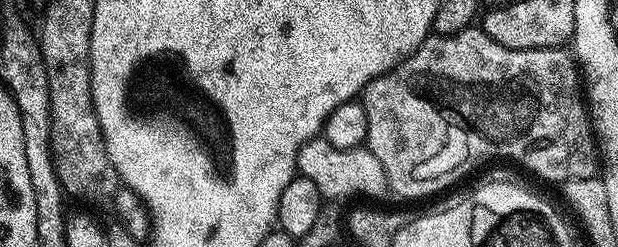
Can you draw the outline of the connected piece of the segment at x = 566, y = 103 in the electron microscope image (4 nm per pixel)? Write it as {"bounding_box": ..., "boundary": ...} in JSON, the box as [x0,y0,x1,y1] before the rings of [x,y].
{"bounding_box":[360,26,599,200],"boundary":[[[477,26],[467,27],[459,34],[450,36],[431,34],[410,56],[406,56],[397,63],[391,71],[384,72],[379,78],[372,80],[365,87],[360,102],[365,107],[367,116],[367,147],[385,171],[388,191],[394,192],[397,196],[406,196],[409,200],[429,196],[432,192],[444,193],[449,190],[444,188],[449,188],[456,180],[463,179],[472,170],[473,164],[479,163],[480,160],[489,160],[492,156],[514,160],[515,163],[522,164],[527,171],[534,172],[545,180],[558,180],[558,182],[575,178],[591,178],[597,176],[599,172],[599,145],[593,135],[593,121],[589,119],[587,100],[583,95],[583,80],[579,75],[579,68],[574,57],[564,47],[528,48],[527,50],[504,48]]]}

